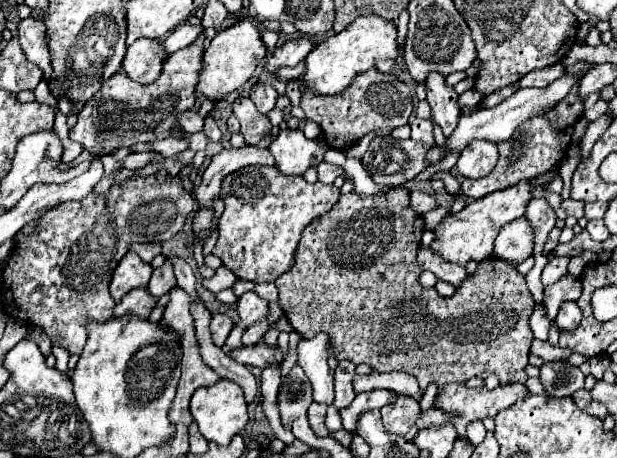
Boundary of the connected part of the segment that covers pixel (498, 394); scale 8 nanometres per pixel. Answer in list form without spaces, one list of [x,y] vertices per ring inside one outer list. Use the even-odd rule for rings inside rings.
[[[450,383],[438,393],[438,407],[458,415],[454,419],[454,427],[458,437],[466,440],[466,425],[474,419],[482,421],[486,417],[494,417],[498,411],[514,405],[518,399],[524,399],[530,395],[528,387],[524,383],[520,385],[500,385],[492,391],[486,387],[480,389],[468,389],[460,383]]]

